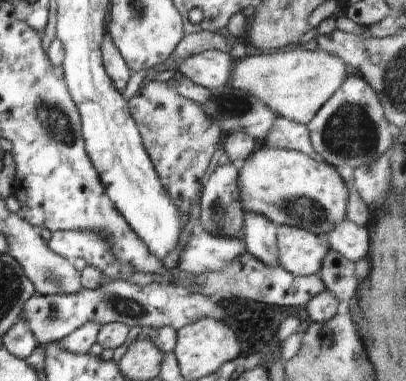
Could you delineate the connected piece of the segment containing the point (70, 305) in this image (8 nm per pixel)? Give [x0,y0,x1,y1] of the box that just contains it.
[18,279,226,346]

